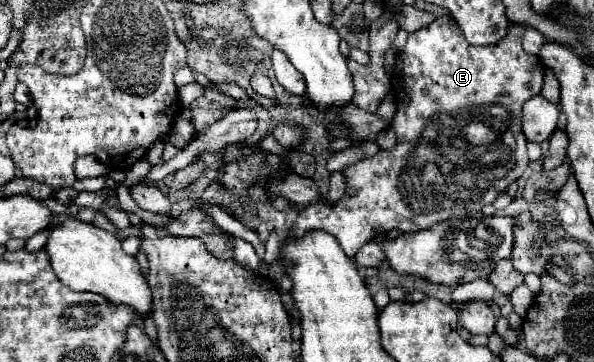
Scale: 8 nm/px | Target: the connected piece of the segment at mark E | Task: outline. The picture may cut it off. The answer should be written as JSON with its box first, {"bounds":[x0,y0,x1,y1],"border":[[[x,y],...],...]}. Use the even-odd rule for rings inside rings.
{"bounds":[291,16,545,256],"border":[[[439,16],[435,18],[431,24],[423,26],[421,30],[409,34],[409,40],[405,44],[405,48],[397,54],[397,64],[395,64],[395,70],[393,70],[393,92],[395,92],[395,98],[397,98],[397,114],[391,122],[391,128],[395,130],[397,134],[397,144],[395,148],[391,150],[381,150],[377,152],[375,156],[371,158],[365,158],[361,162],[357,162],[355,166],[349,166],[349,168],[343,168],[343,174],[347,178],[347,190],[343,194],[343,198],[333,204],[333,206],[307,206],[299,212],[295,224],[291,226],[291,232],[295,236],[301,236],[305,234],[307,230],[325,230],[329,234],[333,234],[341,248],[345,250],[347,256],[355,256],[357,250],[369,242],[373,238],[375,232],[371,230],[393,230],[393,228],[399,228],[403,232],[419,232],[419,230],[425,230],[425,228],[431,228],[433,224],[437,222],[443,222],[443,220],[449,220],[453,216],[457,216],[459,212],[467,212],[467,210],[475,210],[479,212],[483,206],[487,204],[493,204],[495,198],[499,194],[503,194],[507,190],[507,186],[515,180],[521,178],[521,174],[527,170],[529,166],[529,160],[527,160],[527,138],[523,136],[523,130],[521,130],[521,118],[523,118],[523,104],[535,96],[535,94],[541,94],[541,88],[543,88],[543,78],[545,78],[545,66],[543,62],[539,60],[539,56],[533,56],[533,54],[527,54],[521,46],[521,40],[523,40],[523,32],[525,28],[519,26],[519,24],[511,24],[511,28],[507,28],[507,36],[499,42],[499,44],[491,44],[491,46],[471,46],[463,32],[457,28],[457,22],[451,18],[451,16]]]}

